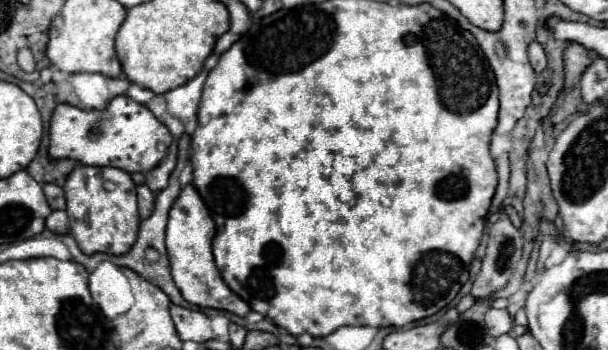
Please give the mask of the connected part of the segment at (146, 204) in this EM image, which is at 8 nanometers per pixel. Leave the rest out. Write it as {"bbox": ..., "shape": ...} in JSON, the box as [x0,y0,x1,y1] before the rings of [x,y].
{"bbox":[137,185,155,219],"shape":[[[139,185],[137,187],[137,197],[139,197],[139,215],[141,215],[141,219],[147,219],[153,211],[155,195],[151,193],[151,189],[147,185]]]}

